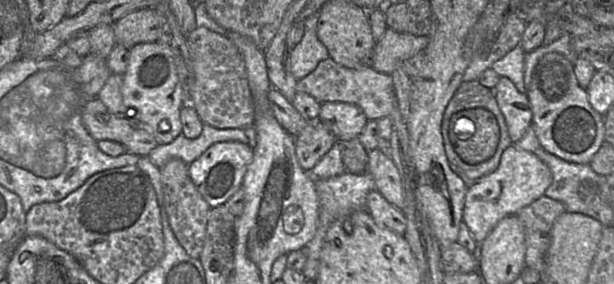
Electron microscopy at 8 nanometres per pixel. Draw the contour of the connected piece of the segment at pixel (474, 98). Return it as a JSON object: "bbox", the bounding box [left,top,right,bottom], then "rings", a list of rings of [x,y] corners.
{"bbox":[441,80,513,188],"rings":[[[478,80],[462,82],[446,107],[441,131],[449,165],[452,171],[463,180],[467,188],[496,171],[503,152],[513,145],[504,116],[497,104],[494,89],[483,86]]]}

